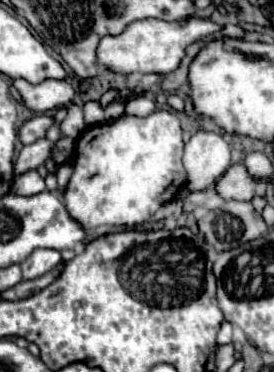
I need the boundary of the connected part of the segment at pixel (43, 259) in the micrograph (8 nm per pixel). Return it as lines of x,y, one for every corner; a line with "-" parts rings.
36,249
34,253
30,253
30,257
26,257
24,263
20,263
22,275
24,275
24,279
40,277
40,275
52,271
60,261
62,261
60,251
56,251
56,249

